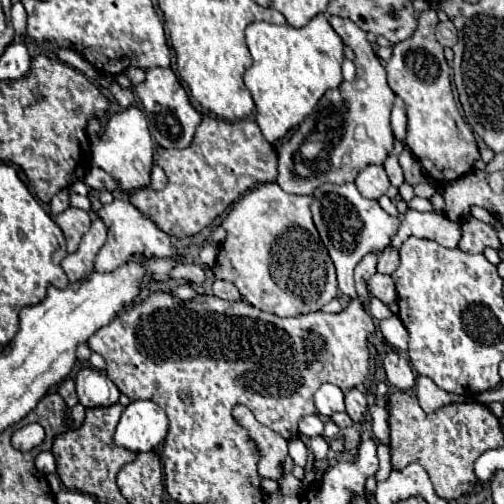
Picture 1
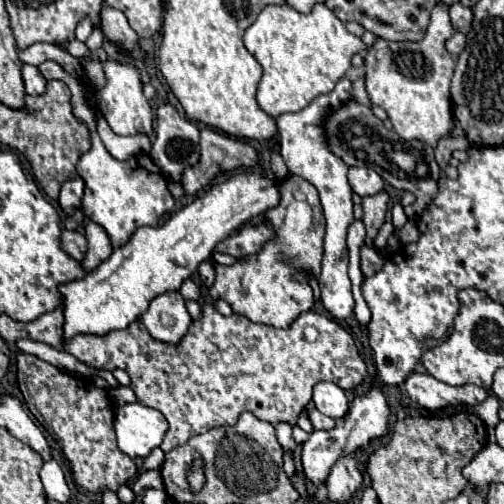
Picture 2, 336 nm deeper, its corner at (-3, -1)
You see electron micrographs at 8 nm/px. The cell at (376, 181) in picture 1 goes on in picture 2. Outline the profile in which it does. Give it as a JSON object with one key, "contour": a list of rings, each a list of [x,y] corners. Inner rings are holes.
{"contour":[[[350,167],[348,177],[350,177],[350,187],[360,197],[376,195],[376,193],[382,193],[386,189],[384,179],[370,167]]]}

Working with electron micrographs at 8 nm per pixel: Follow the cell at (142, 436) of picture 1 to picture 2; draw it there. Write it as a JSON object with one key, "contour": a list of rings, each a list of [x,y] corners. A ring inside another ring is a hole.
{"contour":[[[140,403],[120,405],[114,417],[118,449],[126,455],[148,457],[154,447],[160,447],[168,429],[166,417],[152,407]]]}

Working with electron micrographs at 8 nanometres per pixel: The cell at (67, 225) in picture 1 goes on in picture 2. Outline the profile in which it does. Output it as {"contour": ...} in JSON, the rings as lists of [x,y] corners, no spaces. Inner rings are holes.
{"contour":[[[62,229],[60,245],[62,245],[62,251],[68,253],[74,261],[82,261],[82,259],[84,259],[84,253],[86,253],[88,241],[86,241],[86,237],[84,237],[80,231]]]}

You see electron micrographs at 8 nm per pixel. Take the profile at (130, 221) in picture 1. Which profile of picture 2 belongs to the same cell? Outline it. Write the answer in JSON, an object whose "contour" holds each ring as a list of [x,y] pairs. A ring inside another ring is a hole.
{"contour":[[[44,61],[42,65],[38,65],[40,73],[46,79],[60,79],[68,85],[72,99],[72,113],[78,121],[86,123],[88,131],[90,131],[90,141],[92,147],[88,153],[84,153],[76,165],[78,175],[84,179],[86,189],[84,189],[84,197],[82,197],[82,209],[84,213],[100,223],[106,233],[110,235],[110,243],[112,247],[122,247],[130,235],[138,229],[138,227],[156,227],[160,223],[160,219],[172,211],[174,207],[174,199],[166,189],[166,177],[162,175],[162,171],[158,171],[158,167],[152,163],[152,159],[148,155],[140,155],[140,157],[130,157],[128,161],[118,161],[114,159],[104,143],[100,141],[98,133],[96,133],[96,109],[86,105],[84,101],[84,91],[82,91],[82,83],[76,77],[70,77],[58,63],[54,61]],[[90,107],[90,109],[88,109]]]}

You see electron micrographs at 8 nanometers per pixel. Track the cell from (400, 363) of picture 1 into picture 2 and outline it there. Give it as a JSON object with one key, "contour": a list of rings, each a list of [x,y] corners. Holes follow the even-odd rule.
{"contour":[[[410,373],[404,381],[404,389],[414,403],[418,403],[428,411],[436,411],[458,403],[480,405],[488,397],[488,391],[478,385],[452,387],[434,379],[428,373]]]}

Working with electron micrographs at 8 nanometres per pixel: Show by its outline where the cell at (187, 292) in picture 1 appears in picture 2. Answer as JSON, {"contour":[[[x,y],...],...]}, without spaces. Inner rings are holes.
{"contour":[[[168,291],[150,301],[150,307],[140,321],[154,339],[178,343],[178,339],[182,339],[182,335],[188,331],[192,317],[186,311],[184,297],[176,291]]]}

